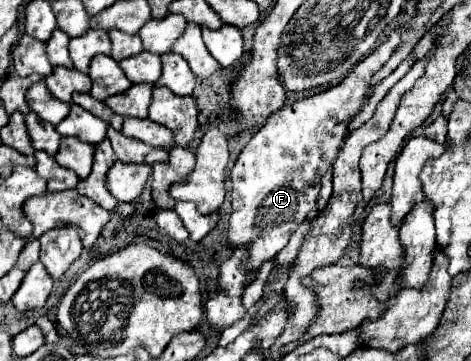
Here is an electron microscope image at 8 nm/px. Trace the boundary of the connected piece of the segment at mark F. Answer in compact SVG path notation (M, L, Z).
M408 23L398 25L390 33L388 41L384 41L364 61L360 61L354 71L336 87L330 87L318 95L306 97L272 113L238 155L238 161L230 173L232 215L228 239L232 247L250 243L246 269L250 269L252 275L264 261L272 259L288 243L290 235L316 207L320 181L334 163L340 145L344 145L350 121L358 115L358 111L366 105L366 99L372 95L374 73L380 71L382 65L392 57L406 29Z

